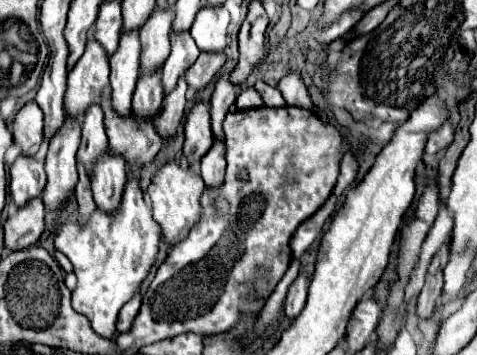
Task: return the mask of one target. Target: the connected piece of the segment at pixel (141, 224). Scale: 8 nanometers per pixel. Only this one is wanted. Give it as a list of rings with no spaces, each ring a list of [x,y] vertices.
[[[134,172],[128,174],[122,202],[114,212],[96,208],[88,222],[78,220],[78,208],[74,206],[72,214],[62,222],[56,234],[56,248],[68,256],[78,276],[78,286],[72,292],[72,308],[90,318],[94,332],[104,338],[116,334],[116,318],[120,308],[134,298],[146,280],[152,264],[158,256],[158,244],[162,230],[152,218],[152,206],[144,202],[140,190],[140,180]]]

